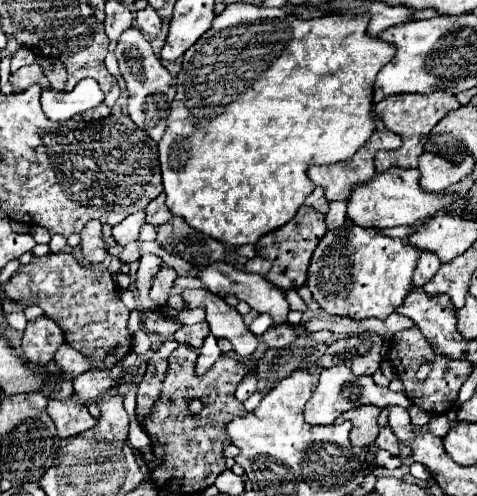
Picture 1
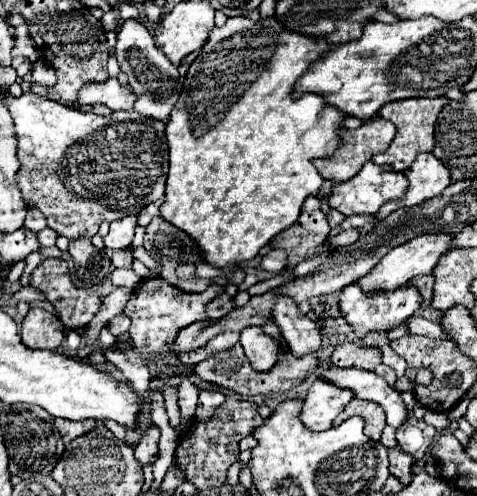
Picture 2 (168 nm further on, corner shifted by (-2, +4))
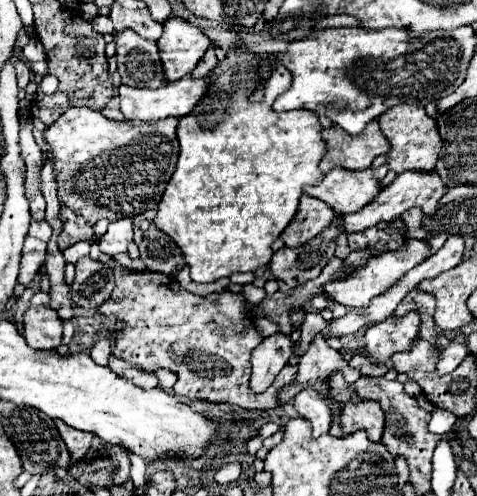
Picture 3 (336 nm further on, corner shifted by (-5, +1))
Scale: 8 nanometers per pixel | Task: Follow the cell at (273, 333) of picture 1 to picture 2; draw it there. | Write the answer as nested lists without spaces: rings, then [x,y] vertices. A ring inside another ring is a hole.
[[[411,317],[407,321],[407,327],[411,333],[417,333],[417,335],[425,335],[429,339],[447,339],[447,331],[439,325],[439,323],[433,323],[433,321],[427,321],[423,317]]]

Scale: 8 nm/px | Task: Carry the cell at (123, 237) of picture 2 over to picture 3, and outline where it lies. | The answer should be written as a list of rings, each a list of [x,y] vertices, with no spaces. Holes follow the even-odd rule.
[[[122,218],[116,220],[108,226],[108,232],[100,240],[100,250],[108,256],[116,256],[128,250],[128,244],[132,242],[134,228],[132,228],[132,218]]]

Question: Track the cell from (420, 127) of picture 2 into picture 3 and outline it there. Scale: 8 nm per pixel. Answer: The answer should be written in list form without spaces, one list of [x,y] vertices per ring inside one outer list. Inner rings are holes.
[[[400,104],[394,106],[392,110],[388,110],[386,114],[382,114],[378,118],[382,134],[390,140],[390,152],[382,158],[376,160],[374,166],[386,162],[388,164],[388,174],[382,180],[382,188],[388,186],[398,174],[406,172],[406,170],[434,170],[438,152],[442,148],[442,140],[436,128],[436,120],[430,118],[424,110],[424,106],[410,106],[410,104]]]

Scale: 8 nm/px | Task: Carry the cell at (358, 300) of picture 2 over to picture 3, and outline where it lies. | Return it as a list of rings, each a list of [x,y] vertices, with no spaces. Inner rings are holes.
[[[410,312],[406,316],[392,314],[386,320],[368,326],[364,340],[370,358],[376,362],[386,362],[390,354],[398,350],[408,350],[412,340],[418,338],[418,326],[420,326],[418,312]]]

